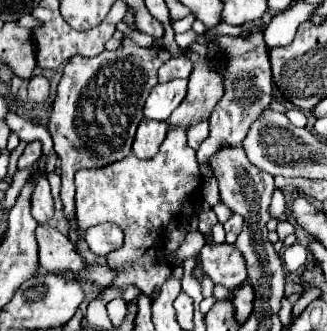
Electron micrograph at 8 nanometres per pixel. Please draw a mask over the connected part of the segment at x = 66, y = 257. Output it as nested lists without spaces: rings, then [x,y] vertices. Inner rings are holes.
[[[39,225],[35,237],[39,243],[39,263],[47,273],[81,271],[85,267],[79,251],[73,247],[67,235],[49,225]]]

